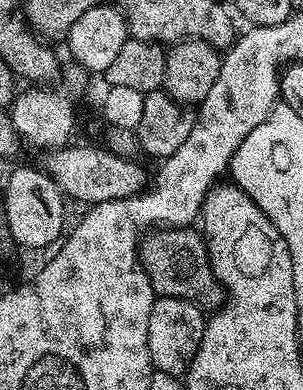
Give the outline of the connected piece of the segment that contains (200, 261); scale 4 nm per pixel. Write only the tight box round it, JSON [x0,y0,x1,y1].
[139,227,227,311]

